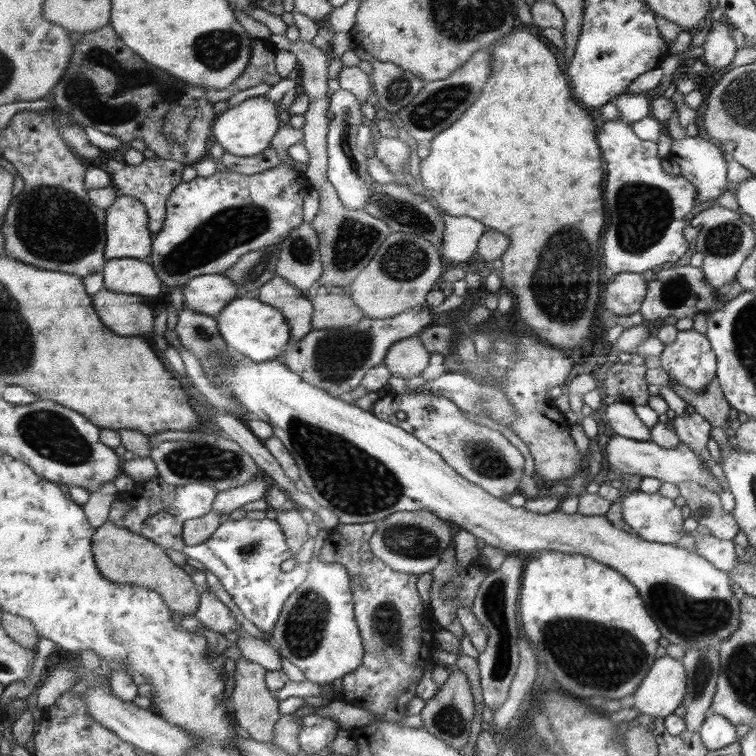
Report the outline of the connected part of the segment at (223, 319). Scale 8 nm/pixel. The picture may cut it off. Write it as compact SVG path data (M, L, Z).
M234 298L218 314L218 327L224 341L233 351L248 356L256 362L277 359L291 340L290 325L276 307L253 298Z

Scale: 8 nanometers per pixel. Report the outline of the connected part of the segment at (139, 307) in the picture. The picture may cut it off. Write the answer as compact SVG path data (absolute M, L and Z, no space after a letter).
M106 287L93 296L93 307L104 326L119 336L153 333L154 314L144 298L115 293Z

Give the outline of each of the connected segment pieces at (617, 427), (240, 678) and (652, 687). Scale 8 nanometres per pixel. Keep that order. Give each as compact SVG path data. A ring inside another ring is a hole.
M614 401L603 407L603 410L614 435L632 440L650 441L650 428L638 418L632 404Z
M240 657L233 670L236 672L236 682L230 699L233 701L234 716L238 724L248 731L254 740L266 742L266 744L272 743L273 729L276 722L282 718L282 713L280 713L279 701L275 697L275 692L271 691L265 683L266 668Z
M665 655L656 658L648 673L644 676L636 691L632 693L632 706L640 714L648 714L658 718L664 718L672 713L682 704L684 693L686 692L687 677L681 661Z

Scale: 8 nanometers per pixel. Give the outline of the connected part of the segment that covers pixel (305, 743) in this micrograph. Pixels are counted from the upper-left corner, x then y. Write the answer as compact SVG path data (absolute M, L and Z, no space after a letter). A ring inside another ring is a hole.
M308 714L302 717L302 730L298 734L300 749L306 754L312 754L328 748L334 742L338 721L332 717L321 717L316 714Z

